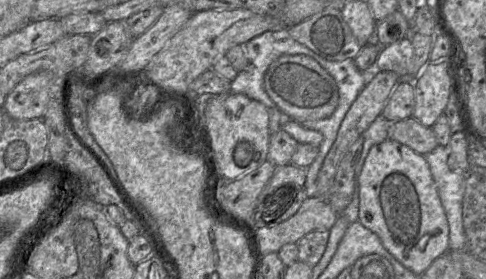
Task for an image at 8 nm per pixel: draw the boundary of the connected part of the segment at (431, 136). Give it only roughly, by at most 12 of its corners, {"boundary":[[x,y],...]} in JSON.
{"boundary":[[414,117],[392,122],[388,139],[422,155],[439,145]]}

